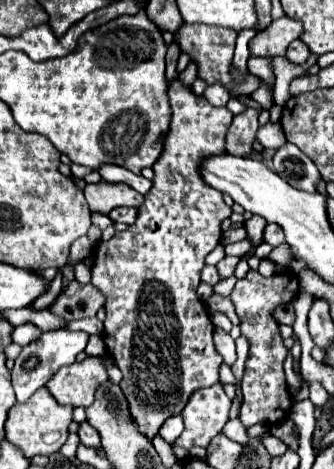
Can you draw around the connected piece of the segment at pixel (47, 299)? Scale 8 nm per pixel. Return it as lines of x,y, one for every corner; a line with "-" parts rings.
59,269
56,277
51,281
50,288
32,304
32,310
44,310
49,308
60,294
62,286
62,269

